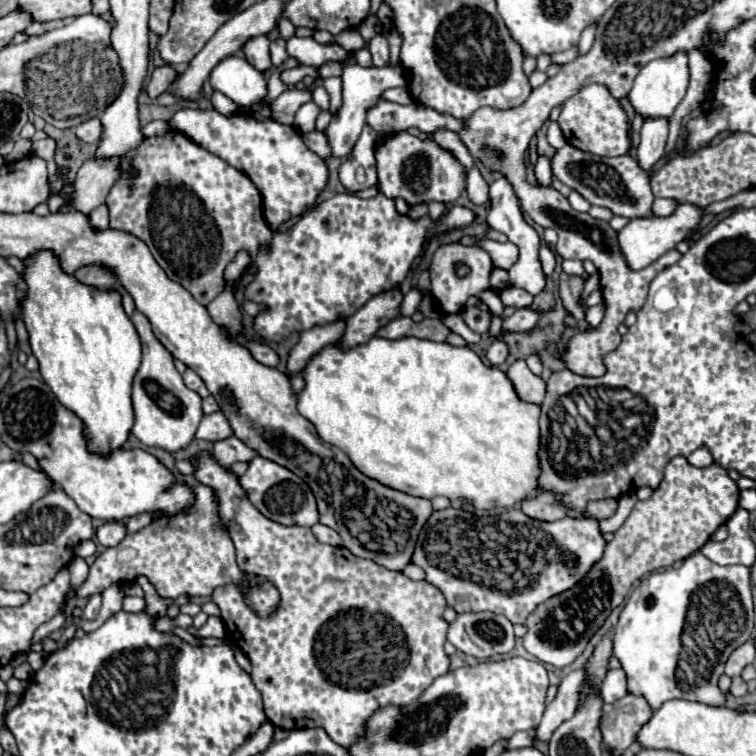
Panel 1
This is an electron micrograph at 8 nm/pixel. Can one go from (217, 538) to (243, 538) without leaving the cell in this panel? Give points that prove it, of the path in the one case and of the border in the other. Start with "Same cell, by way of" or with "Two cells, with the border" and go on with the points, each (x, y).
Two cells, with the border (205, 485), (210, 486), (215, 498), (217, 498), (219, 522), (229, 533), (230, 539), (233, 541), (238, 567), (247, 576), (265, 579), (272, 585)

